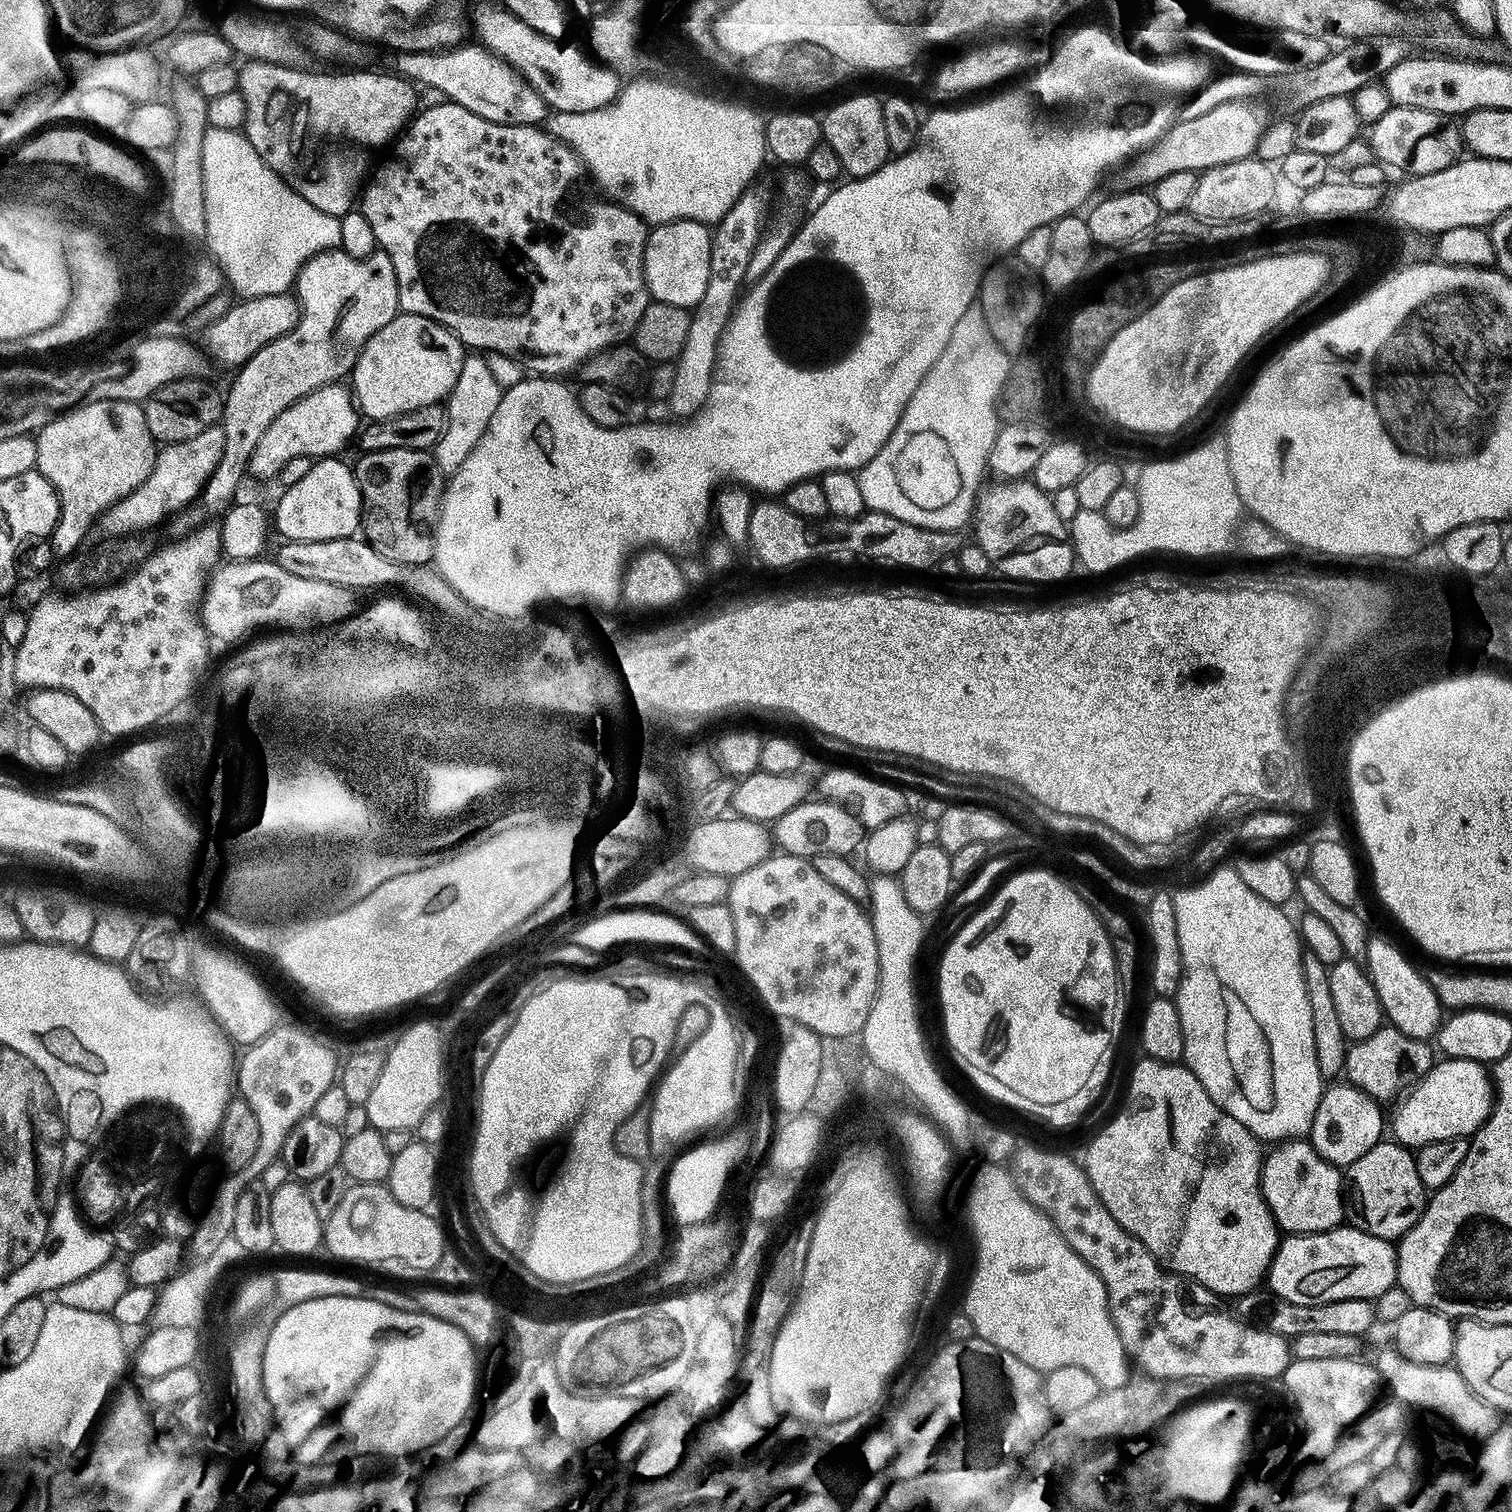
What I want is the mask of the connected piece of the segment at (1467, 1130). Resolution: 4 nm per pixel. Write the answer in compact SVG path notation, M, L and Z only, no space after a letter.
M1444 1058L1441 1059L1441 1064L1436 1064L1432 1069L1429 1070L1428 1073L1425 1074L1424 1077L1421 1078L1420 1081L1417 1082L1416 1085L1413 1086L1412 1089L1409 1090L1408 1093L1405 1091L1403 1093L1404 1101L1401 1102L1400 1105L1396 1108L1396 1117L1393 1120L1390 1120L1390 1130L1392 1126L1392 1132L1394 1135L1395 1143L1404 1145L1405 1148L1409 1150L1418 1150L1422 1146L1426 1146L1430 1142L1434 1142L1435 1140L1455 1140L1457 1138L1467 1137L1469 1134L1476 1131L1477 1128L1483 1124L1485 1118L1487 1118L1488 1113L1492 1110L1492 1102L1494 1099L1494 1084L1490 1079L1490 1072L1487 1067L1479 1060L1461 1060L1459 1058Z

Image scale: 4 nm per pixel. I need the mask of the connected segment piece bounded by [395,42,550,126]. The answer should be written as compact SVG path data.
M464 42L459 46L434 52L400 52L395 71L414 85L425 84L442 90L448 102L486 118L486 122L498 122L506 126L543 125L550 115L547 102L534 87L506 61L489 52L476 42Z

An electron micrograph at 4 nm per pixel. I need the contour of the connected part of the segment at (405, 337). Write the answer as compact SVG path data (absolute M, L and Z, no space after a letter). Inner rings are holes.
M400 312L366 341L364 349L358 354L356 365L351 370L350 388L359 411L369 421L386 420L392 416L413 412L422 406L441 403L458 382L465 355L465 344L449 328L425 316Z

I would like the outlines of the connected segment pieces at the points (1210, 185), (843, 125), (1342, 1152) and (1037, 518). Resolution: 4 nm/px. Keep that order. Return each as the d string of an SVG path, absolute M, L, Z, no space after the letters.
M1250 157L1212 167L1199 177L1188 210L1204 221L1237 220L1267 211L1274 198L1273 169L1269 163Z
M852 96L849 100L834 105L822 116L822 136L837 154L841 169L849 177L868 176L890 159L883 122L883 106L879 99L875 100L872 96Z
M1347 1081L1329 1083L1320 1096L1308 1141L1324 1161L1339 1168L1350 1168L1367 1150L1381 1141L1386 1120L1383 1120L1380 1108L1379 1101Z
M1009 479L1007 482L994 483L979 493L974 509L974 540L986 554L996 552L996 556L1002 558L1003 555L1013 555L1020 549L1027 549L1031 540L1039 536L1060 536L1063 532L1065 535L1066 522L1058 518L1051 495L1031 479Z

